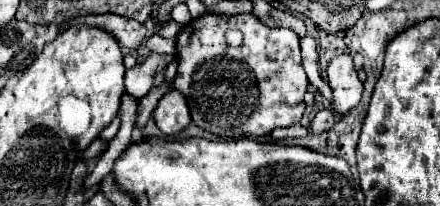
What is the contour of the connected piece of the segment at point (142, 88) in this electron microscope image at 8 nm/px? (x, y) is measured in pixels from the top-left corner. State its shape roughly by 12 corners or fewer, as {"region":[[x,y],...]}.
{"region":[[158,54],[124,74],[124,92],[142,100],[162,66]]}

